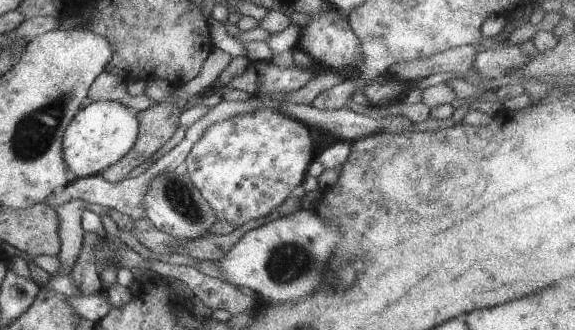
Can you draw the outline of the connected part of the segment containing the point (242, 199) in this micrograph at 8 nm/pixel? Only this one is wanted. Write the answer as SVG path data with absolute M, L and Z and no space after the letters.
M268 110L255 111L215 123L205 131L202 139L195 143L188 154L187 172L216 219L241 226L247 221L270 215L288 196L296 194L296 188L307 177L307 169L313 161L313 141L309 131L303 123Z

